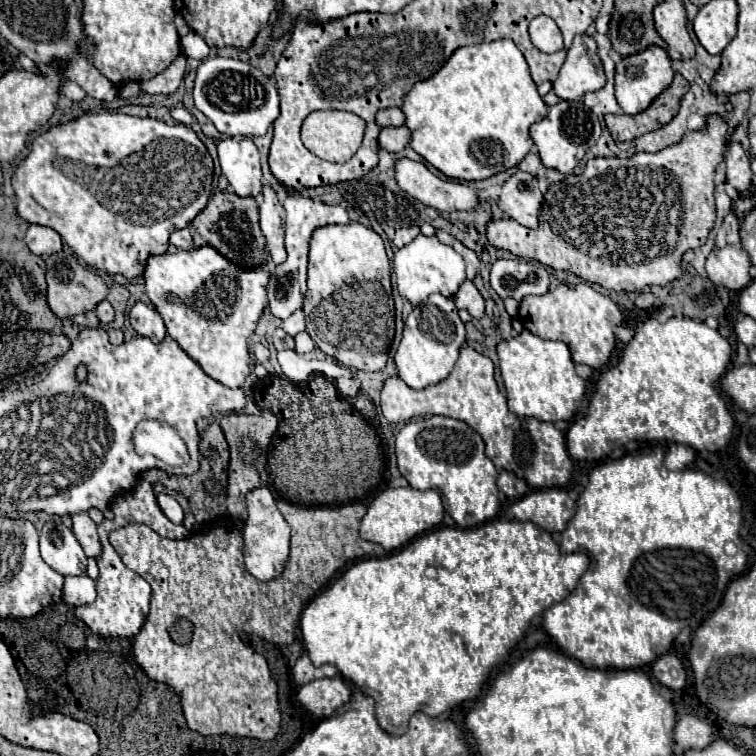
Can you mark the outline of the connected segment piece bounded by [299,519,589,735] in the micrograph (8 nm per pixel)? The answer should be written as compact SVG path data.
M493 519L473 529L459 529L459 527L441 527L431 533L425 533L413 541L409 541L403 549L389 553L385 557L369 557L359 559L351 563L329 587L325 587L321 593L317 593L317 599L309 601L307 607L301 613L299 619L299 631L301 631L301 643L305 653L309 655L311 663L315 667L329 663L335 665L343 679L347 679L351 685L361 689L365 695L375 699L375 715L379 727L389 735L403 735L407 731L407 723L413 713L423 711L427 715L439 715L445 709L455 707L461 701L473 699L481 693L483 683L487 681L491 669L505 661L509 649L525 635L529 623L539 617L547 607L553 603L563 601L577 585L579 577L589 567L589 557L585 553L573 553L563 555L559 551L559 545L553 541L553 537L547 531L541 531L533 523L519 523L519 521L507 521L507 519Z

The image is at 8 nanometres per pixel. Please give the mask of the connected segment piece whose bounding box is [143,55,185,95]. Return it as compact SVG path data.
M179 55L165 71L161 71L149 81L143 81L143 91L151 95L169 95L179 87L183 73L185 73L185 57Z

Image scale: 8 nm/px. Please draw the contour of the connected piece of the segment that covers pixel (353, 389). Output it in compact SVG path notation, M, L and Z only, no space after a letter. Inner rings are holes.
M339 377L339 379L335 379L335 385L337 385L337 389L339 389L343 395L347 395L347 397L355 397L355 395L359 393L359 383L357 383L355 379Z

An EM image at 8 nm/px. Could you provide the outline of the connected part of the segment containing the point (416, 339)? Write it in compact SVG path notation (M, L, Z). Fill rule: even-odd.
M441 293L429 295L425 303L413 307L413 311L405 321L403 339L395 353L399 377L413 389L423 389L443 381L451 373L463 341L465 341L465 323L461 321L459 309L455 307L453 299L445 299L445 295Z

